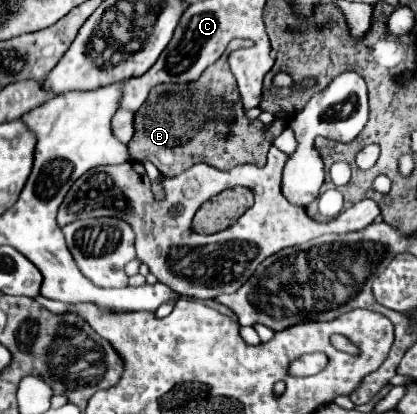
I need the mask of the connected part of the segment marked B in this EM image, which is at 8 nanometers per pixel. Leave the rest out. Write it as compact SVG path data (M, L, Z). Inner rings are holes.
M234 40L218 62L194 82L188 84L158 84L150 90L148 100L136 112L136 134L128 148L136 162L152 160L162 176L178 176L198 162L214 168L228 170L244 162L266 164L266 154L272 140L280 134L282 126L276 122L268 132L262 130L260 120L246 116L242 100L238 98L236 80L228 66L230 52L252 46L250 40ZM230 134L230 138L224 138Z

